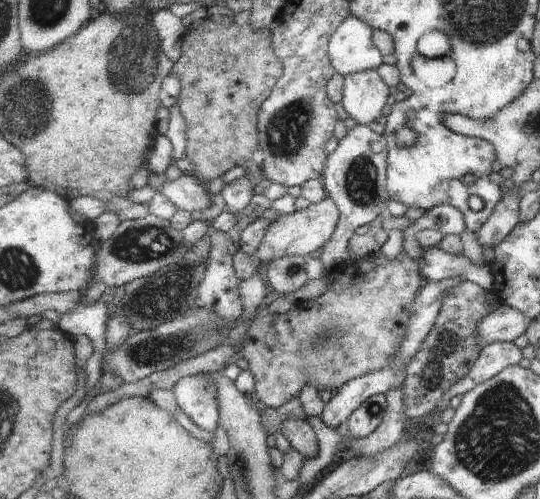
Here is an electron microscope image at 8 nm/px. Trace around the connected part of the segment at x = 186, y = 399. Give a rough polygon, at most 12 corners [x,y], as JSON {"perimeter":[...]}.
{"perimeter":[[185,376],[173,394],[180,408],[216,434],[220,412],[213,379]]}

